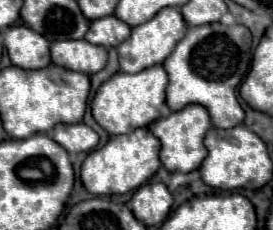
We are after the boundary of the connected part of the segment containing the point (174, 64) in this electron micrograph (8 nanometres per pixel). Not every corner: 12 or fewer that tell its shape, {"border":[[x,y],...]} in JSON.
{"border":[[200,25],[164,61],[170,111],[198,103],[212,125],[244,121],[244,25]]}

